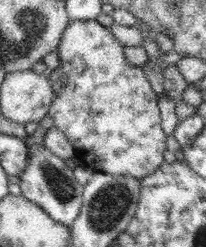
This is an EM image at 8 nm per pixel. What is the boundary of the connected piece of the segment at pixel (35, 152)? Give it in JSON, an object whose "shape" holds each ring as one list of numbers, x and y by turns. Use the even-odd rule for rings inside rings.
{"shape":[[44,144,28,146,28,166,20,173,22,196,44,209,54,222,71,226,82,209,83,189,72,170,64,160,50,152]]}

